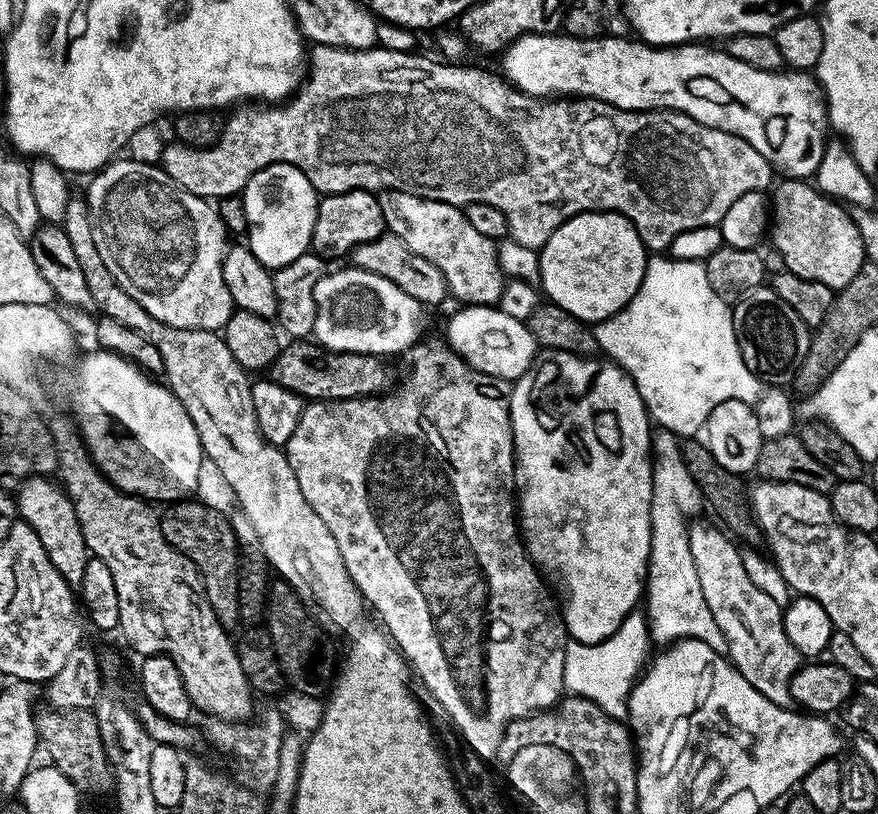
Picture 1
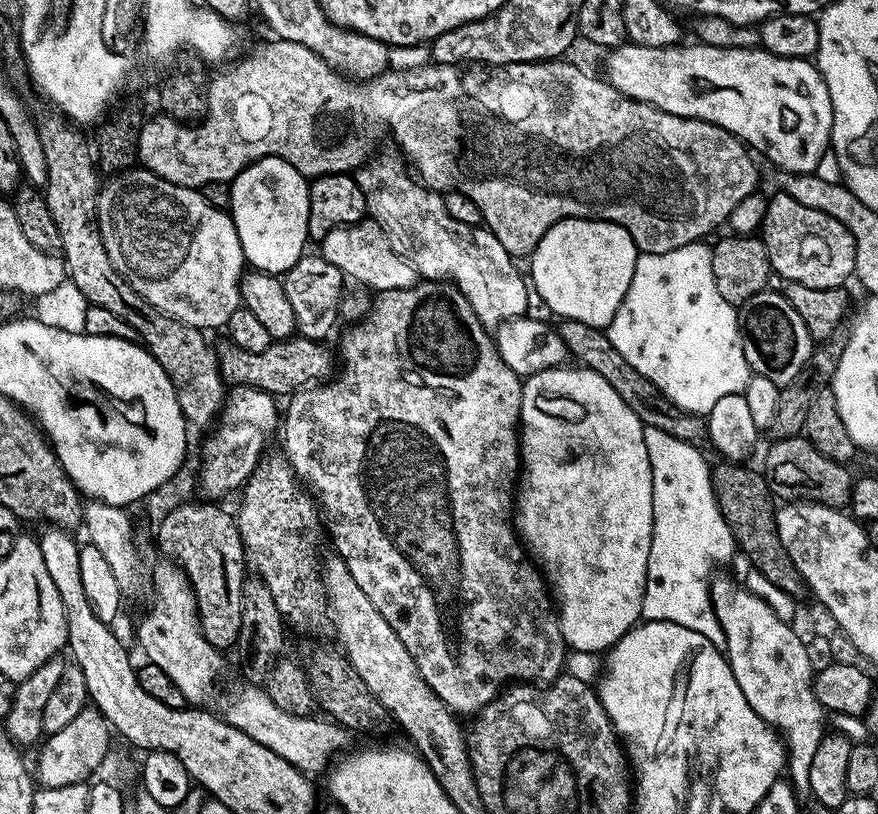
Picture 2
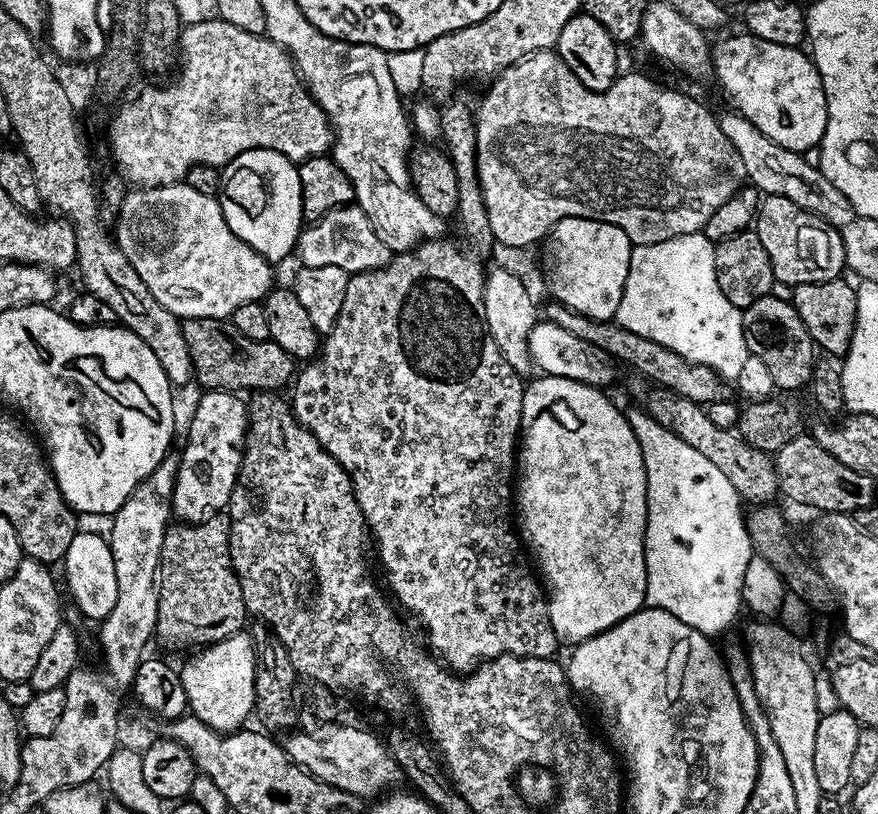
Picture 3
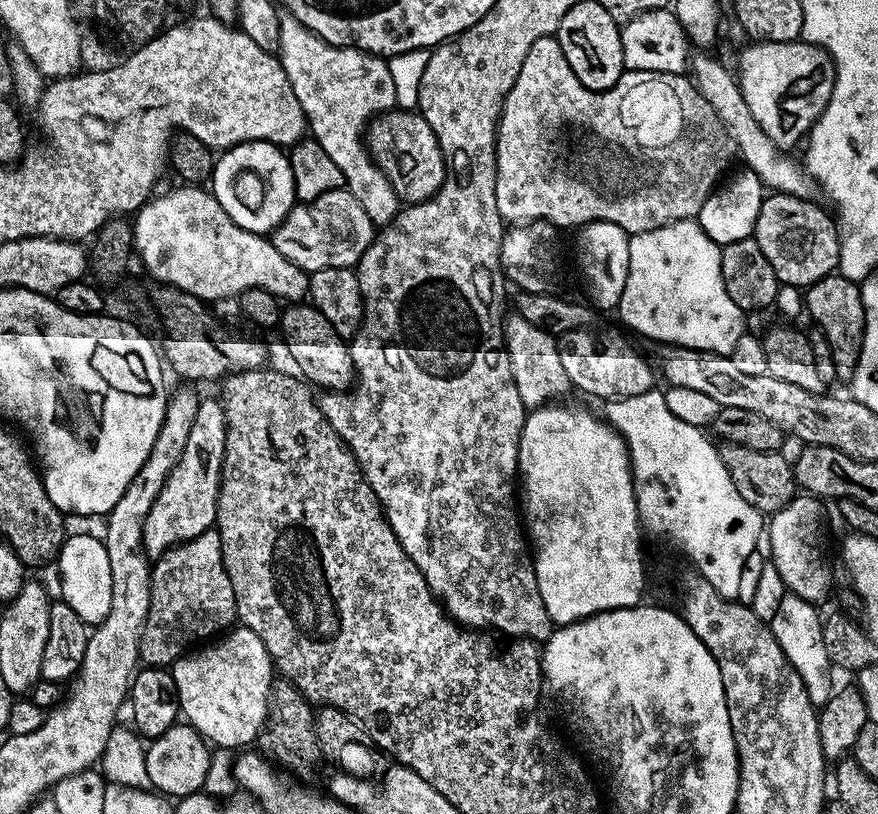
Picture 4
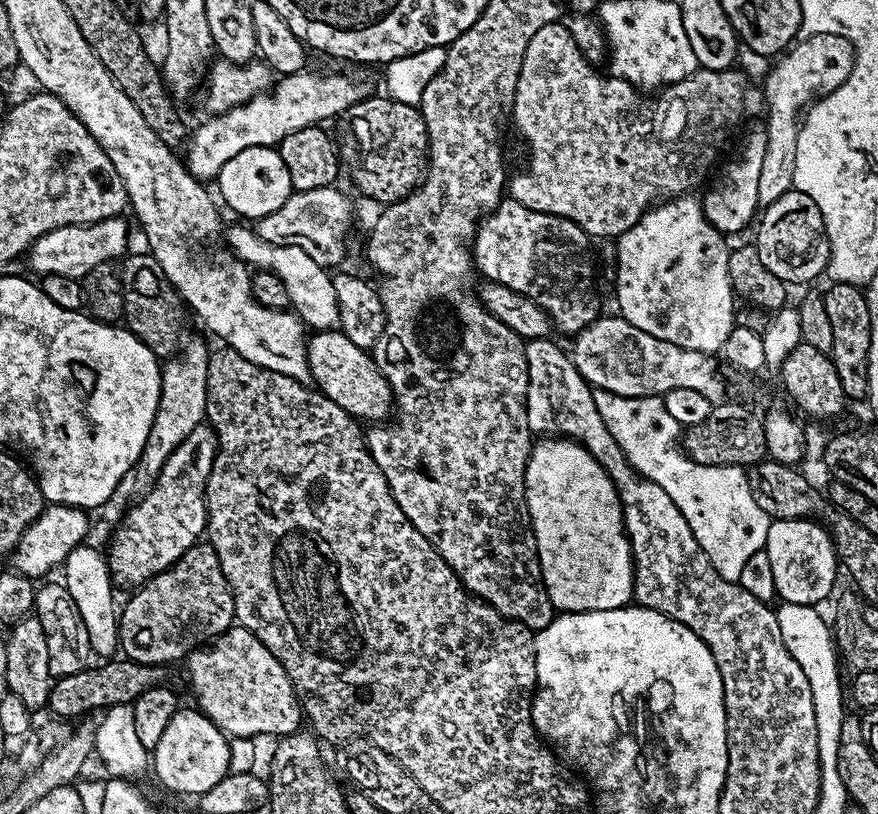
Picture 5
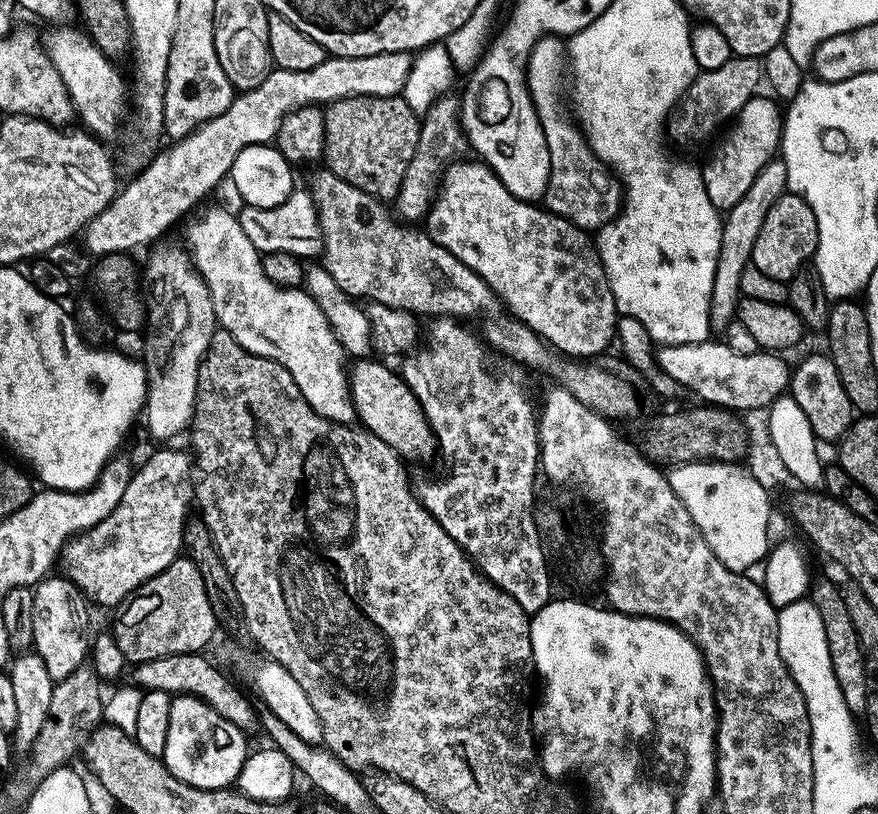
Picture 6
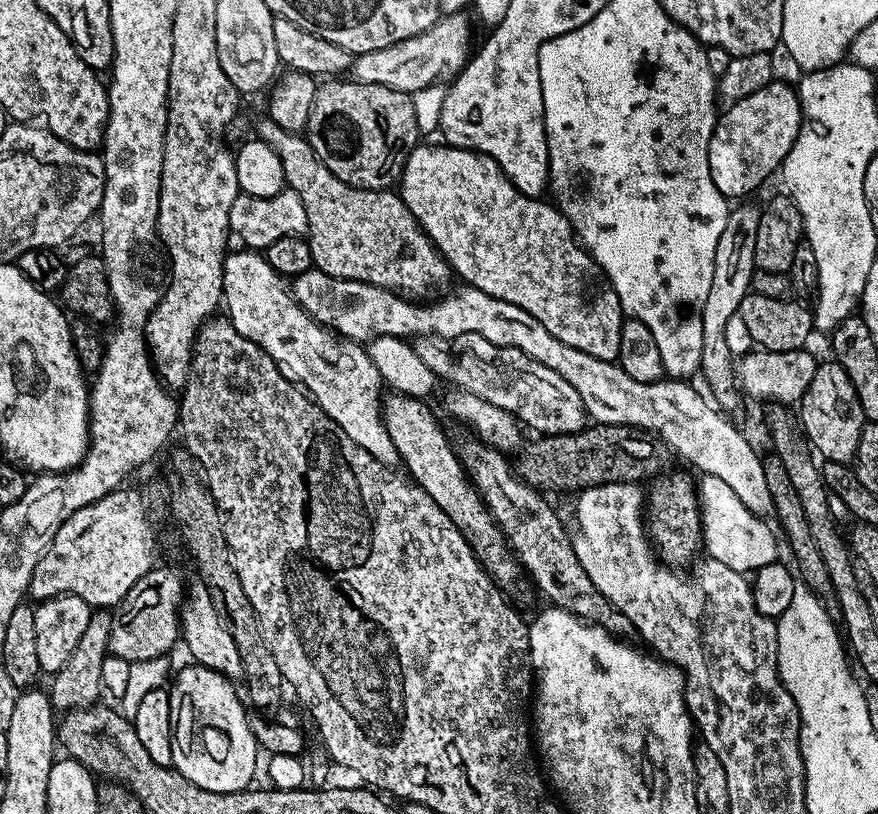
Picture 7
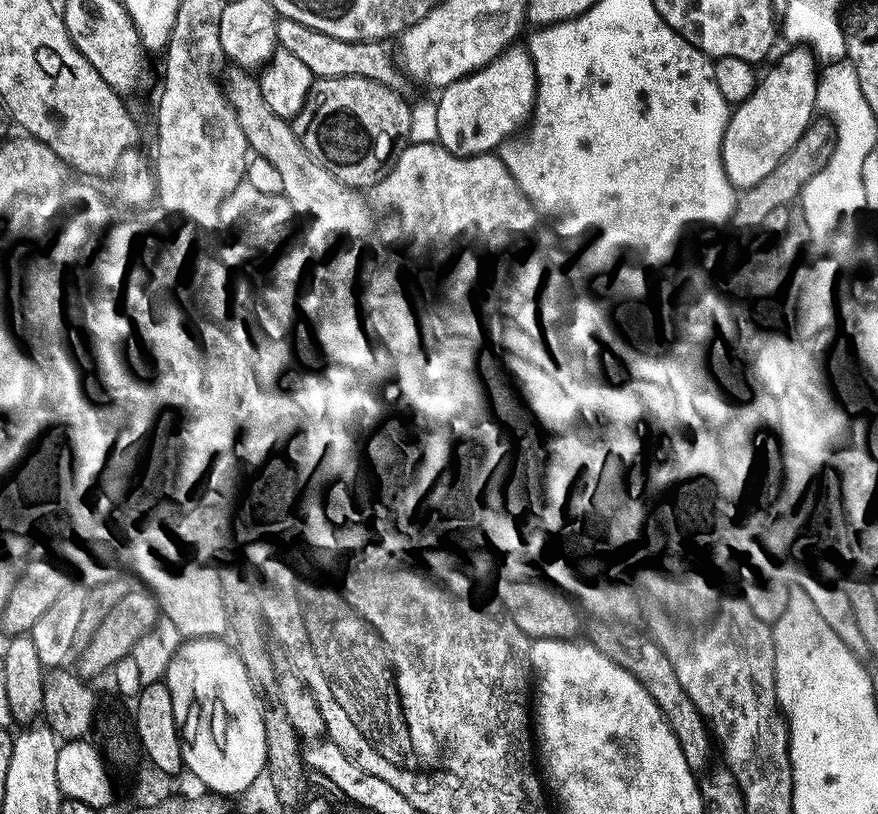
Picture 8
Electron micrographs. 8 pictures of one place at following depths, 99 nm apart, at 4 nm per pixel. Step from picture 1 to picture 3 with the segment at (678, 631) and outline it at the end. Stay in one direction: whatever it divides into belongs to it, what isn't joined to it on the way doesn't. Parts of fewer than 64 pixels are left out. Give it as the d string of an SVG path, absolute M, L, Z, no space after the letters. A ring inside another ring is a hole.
M629 411L627 417L634 430L634 438L638 438L638 446L642 446L642 462L646 466L646 510L648 513L646 514L646 534L644 535L644 557L646 558L645 605L649 608L666 610L670 614L674 614L674 618L686 622L686 626L698 630L703 636L716 638L716 635L734 623L736 615L742 612L742 582L746 578L746 566L754 555L751 538L745 524L745 509L740 509L742 501L739 494L734 490L734 486L730 486L726 474L719 472L707 458L698 454L698 450L694 450L694 446L686 446L686 442L682 442L682 438L678 438L678 434L674 434L670 430L666 430L666 426L654 422L654 418L648 415L647 411L639 411Z

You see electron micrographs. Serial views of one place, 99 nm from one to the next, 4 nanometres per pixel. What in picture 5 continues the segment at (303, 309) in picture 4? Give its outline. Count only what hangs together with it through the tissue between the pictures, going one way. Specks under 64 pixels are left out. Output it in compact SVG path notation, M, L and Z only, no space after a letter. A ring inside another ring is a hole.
M316 330L307 337L308 369L311 381L330 402L342 406L357 421L384 422L393 415L392 391L382 374L376 368L372 353L367 348L354 346L342 330Z

